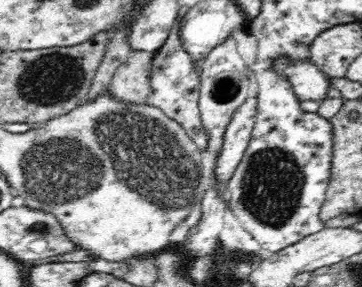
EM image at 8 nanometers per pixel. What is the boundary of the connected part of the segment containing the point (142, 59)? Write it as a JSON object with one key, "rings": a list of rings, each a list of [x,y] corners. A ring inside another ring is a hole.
{"rings":[[[132,51],[117,68],[107,89],[112,98],[131,105],[144,104],[146,97],[151,94],[152,58],[152,52]]]}

